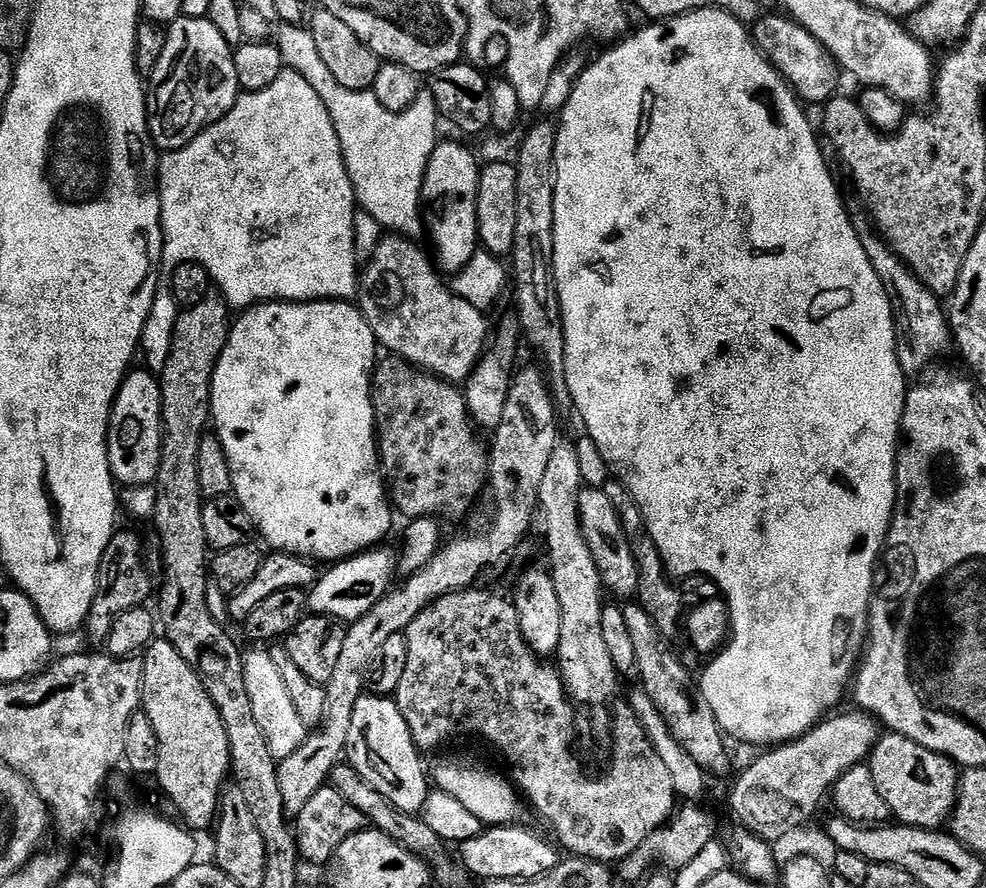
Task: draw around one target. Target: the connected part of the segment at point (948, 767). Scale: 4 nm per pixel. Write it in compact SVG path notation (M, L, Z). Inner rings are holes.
M899 734L881 735L866 759L866 767L878 794L886 801L889 813L911 828L940 830L949 823L956 808L960 772L948 756L938 754Z

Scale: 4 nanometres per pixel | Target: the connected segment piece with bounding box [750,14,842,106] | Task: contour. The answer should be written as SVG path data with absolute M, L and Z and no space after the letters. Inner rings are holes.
M787 14L780 16L761 15L755 24L751 25L752 41L758 46L762 55L776 68L776 72L784 79L796 97L805 105L817 104L823 106L837 95L842 77L842 69L836 59L810 34L810 30L802 27L798 21Z

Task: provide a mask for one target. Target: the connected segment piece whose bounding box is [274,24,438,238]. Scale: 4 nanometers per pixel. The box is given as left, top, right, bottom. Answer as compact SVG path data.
M280 24L274 32L274 43L276 49L282 54L285 69L302 74L302 78L306 78L306 82L310 82L310 86L314 86L314 91L318 93L318 98L322 98L322 102L326 102L326 110L330 110L330 118L334 122L334 130L338 134L338 142L342 146L342 158L346 162L346 170L350 174L350 182L354 186L354 194L356 195L356 203L363 211L368 212L370 217L376 219L384 230L392 234L399 234L409 238L416 238L422 232L422 205L420 203L420 191L424 185L424 168L428 164L428 160L432 157L432 152L436 149L438 137L436 137L436 120L438 121L438 113L436 111L436 103L430 94L421 94L416 101L406 110L401 112L391 112L382 106L382 102L378 102L378 98L370 90L359 92L358 90L346 90L346 86L338 86L338 82L334 82L334 78L330 74L330 70L326 66L326 62L322 62L322 58L318 55L318 50L314 46L314 38L311 31L307 27L297 26L295 24Z

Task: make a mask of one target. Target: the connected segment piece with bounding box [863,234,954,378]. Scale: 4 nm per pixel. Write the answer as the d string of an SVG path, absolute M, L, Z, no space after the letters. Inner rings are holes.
M871 235L863 237L864 249L872 260L882 286L892 300L892 312L896 316L898 358L905 377L913 378L912 376L918 375L919 372L926 371L928 363L935 356L942 355L948 344L950 348L954 340L950 321L941 297L935 296L879 235Z

